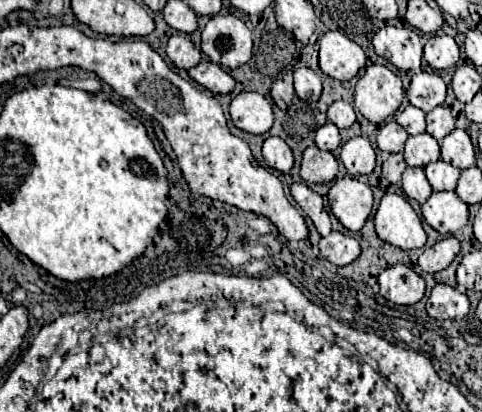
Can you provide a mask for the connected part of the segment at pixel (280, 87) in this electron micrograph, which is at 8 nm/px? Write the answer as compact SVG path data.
M278 79L274 85L272 85L272 91L270 91L274 103L278 109L286 109L290 105L290 101L294 99L294 87L290 81L284 81L284 79Z

